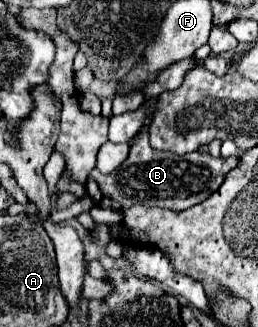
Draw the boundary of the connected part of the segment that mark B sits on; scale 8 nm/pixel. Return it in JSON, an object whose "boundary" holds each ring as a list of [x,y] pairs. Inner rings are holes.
{"boundary":[[[140,131],[136,141],[130,145],[128,159],[110,175],[100,175],[98,171],[92,171],[86,183],[86,191],[98,207],[106,209],[124,211],[132,205],[152,205],[172,211],[184,211],[206,201],[222,185],[228,171],[232,171],[236,165],[236,157],[214,159],[198,151],[186,155],[156,151],[148,143],[148,131]],[[92,185],[98,185],[98,189],[92,189]]]}

